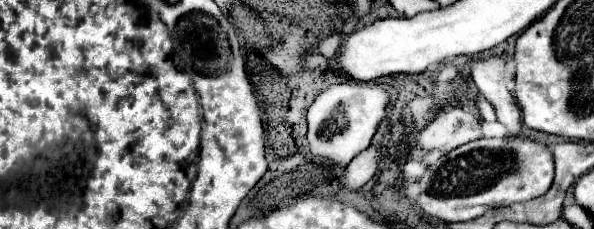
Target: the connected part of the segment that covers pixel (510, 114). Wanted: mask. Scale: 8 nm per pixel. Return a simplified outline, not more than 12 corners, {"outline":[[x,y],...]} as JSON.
{"outline":[[504,57],[472,61],[472,79],[494,105],[506,139],[522,137],[520,109],[506,89]]}

